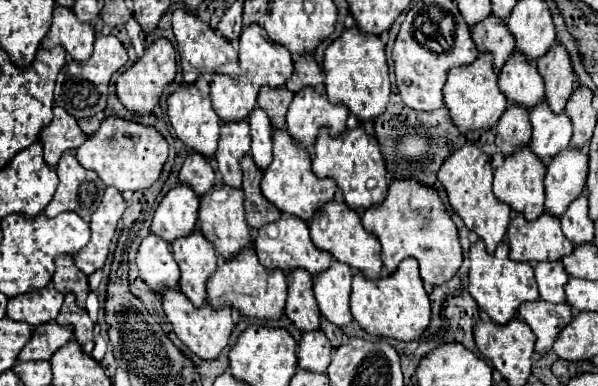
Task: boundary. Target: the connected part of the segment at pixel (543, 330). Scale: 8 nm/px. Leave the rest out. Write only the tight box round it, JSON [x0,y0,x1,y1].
[518,298,572,354]

